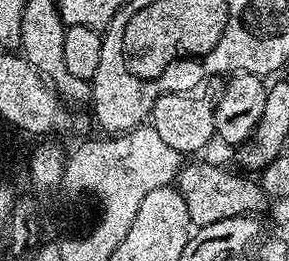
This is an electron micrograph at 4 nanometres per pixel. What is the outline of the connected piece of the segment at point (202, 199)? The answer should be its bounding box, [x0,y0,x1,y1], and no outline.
[175,160,271,227]

